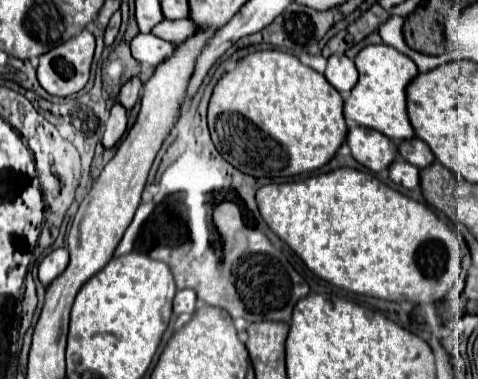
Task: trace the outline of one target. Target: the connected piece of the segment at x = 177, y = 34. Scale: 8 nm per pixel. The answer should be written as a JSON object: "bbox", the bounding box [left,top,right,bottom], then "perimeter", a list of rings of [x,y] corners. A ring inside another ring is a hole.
{"bbox":[151,20,195,42],"perimeter":[[[163,20],[159,22],[159,26],[155,26],[151,30],[155,36],[167,40],[167,42],[183,42],[185,38],[189,38],[191,34],[195,34],[195,24],[191,20]]]}

